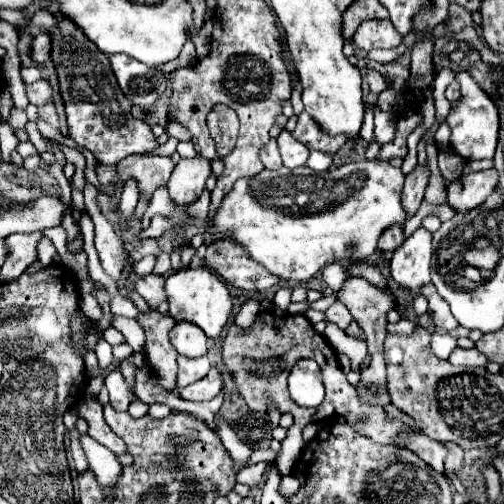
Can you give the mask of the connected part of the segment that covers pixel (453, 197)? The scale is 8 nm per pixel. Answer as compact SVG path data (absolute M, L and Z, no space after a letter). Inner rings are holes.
M495 169L477 171L471 175L463 175L461 179L447 185L449 205L459 209L459 213L467 213L469 209L479 207L485 199L499 187L499 173Z

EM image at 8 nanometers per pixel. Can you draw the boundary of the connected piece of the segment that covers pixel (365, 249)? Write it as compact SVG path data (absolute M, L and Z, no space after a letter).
M353 161L333 171L315 173L309 167L281 167L277 171L263 169L255 177L239 179L233 191L223 199L219 213L207 221L207 233L223 235L231 233L233 241L239 241L249 255L259 261L267 271L285 279L305 283L321 267L337 259L367 259L377 249L379 235L393 223L405 223L407 215L401 207L401 189L405 175L401 169L389 165L389 161Z

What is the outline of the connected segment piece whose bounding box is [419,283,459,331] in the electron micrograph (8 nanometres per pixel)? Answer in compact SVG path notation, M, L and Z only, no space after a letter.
M433 283L421 287L419 291L427 301L429 301L429 313L433 317L433 323L441 329L447 329L447 331L453 331L459 323L453 319L451 311L449 311L449 305L441 299L441 295L437 293L437 289L433 287Z

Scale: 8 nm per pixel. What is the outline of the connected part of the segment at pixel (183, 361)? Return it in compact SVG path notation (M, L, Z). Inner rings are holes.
M179 357L179 375L177 375L177 387L187 387L199 379L203 379L211 365L207 357L199 357L199 359L189 359L189 357Z

